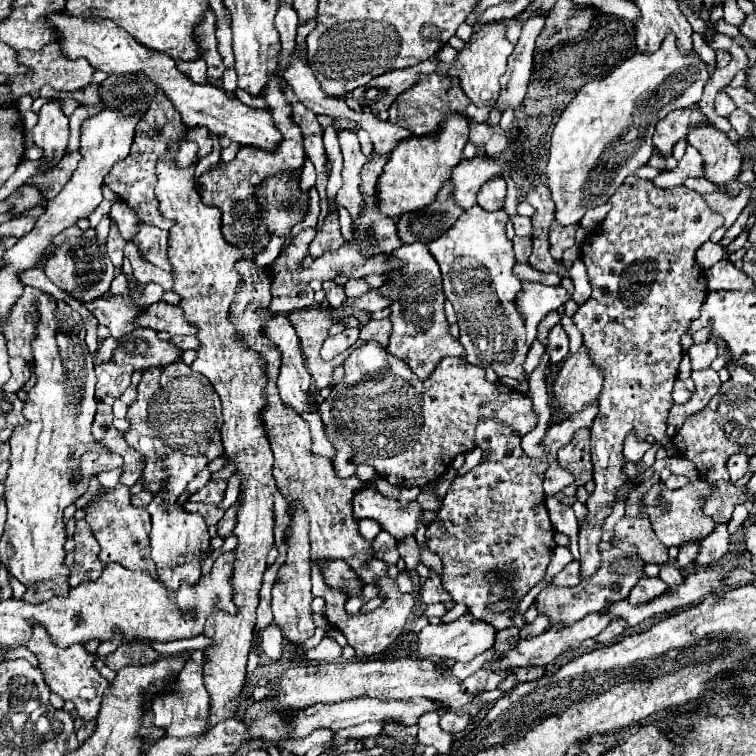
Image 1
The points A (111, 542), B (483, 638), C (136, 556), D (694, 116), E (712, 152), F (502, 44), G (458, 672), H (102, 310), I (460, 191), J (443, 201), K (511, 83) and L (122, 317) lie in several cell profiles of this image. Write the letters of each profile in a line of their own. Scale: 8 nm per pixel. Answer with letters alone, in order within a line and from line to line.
A C
B
D
E
F
G
H L
I
J
K

